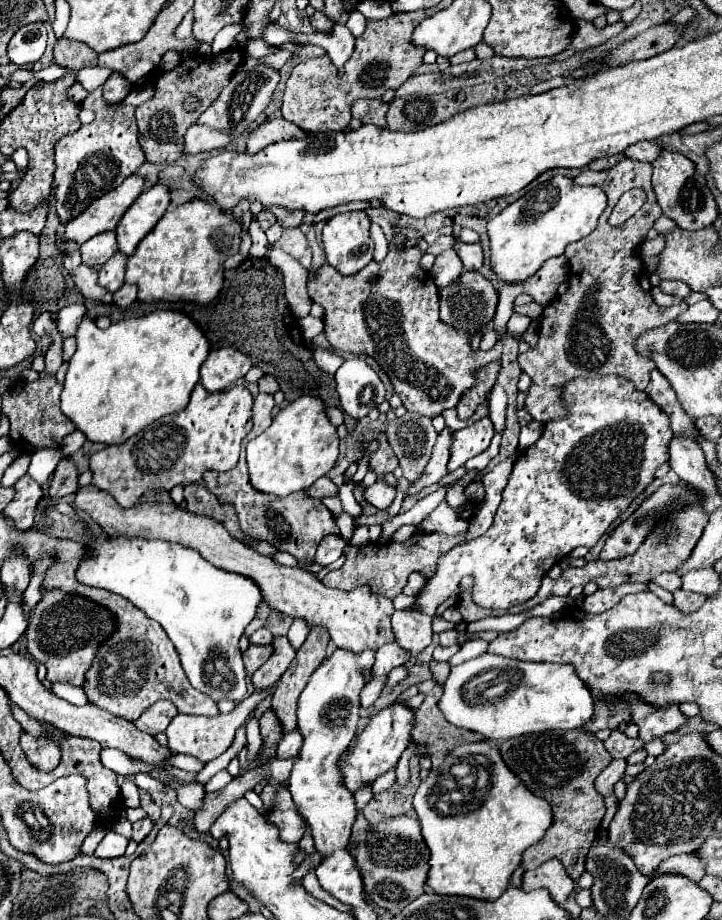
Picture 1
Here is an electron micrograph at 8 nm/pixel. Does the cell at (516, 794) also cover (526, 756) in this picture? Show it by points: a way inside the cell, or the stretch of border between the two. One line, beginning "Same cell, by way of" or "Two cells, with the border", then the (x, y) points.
Two cells, with the border (497, 744), (505, 765), (533, 795), (545, 798), (545, 801), (548, 801), (549, 805), (551, 805), (552, 812)

